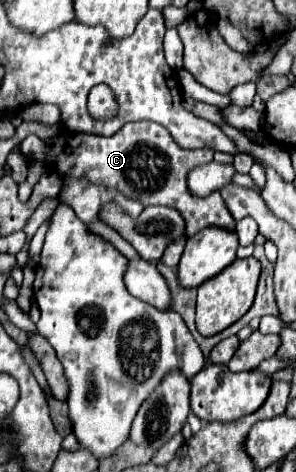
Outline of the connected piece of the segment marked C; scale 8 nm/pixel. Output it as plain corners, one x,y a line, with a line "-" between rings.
139,120
125,124
115,136
95,136
95,134
71,134
63,132
59,138
47,144
45,166
55,170
61,178
85,178
93,184
105,184
117,188
143,206
169,206
183,214
187,236
197,234
203,228
217,226
223,230
235,230
235,220
229,214
221,194
211,194
209,198
193,198
185,190
185,174
199,164
211,162
213,150
183,150
169,130
157,122

